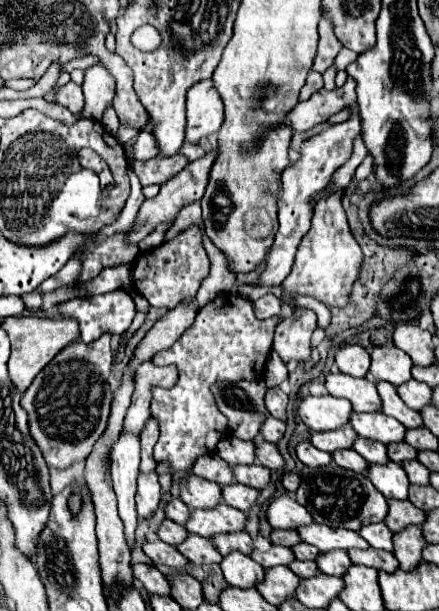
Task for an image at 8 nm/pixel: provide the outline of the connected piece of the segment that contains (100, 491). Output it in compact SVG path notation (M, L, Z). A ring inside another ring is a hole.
M124 367L124 375L122 381L118 385L118 389L114 391L114 401L112 401L112 411L110 411L110 419L108 419L108 427L104 431L104 435L100 437L100 441L94 445L92 453L86 459L86 469L84 469L84 481L90 489L92 495L92 503L94 503L94 513L96 513L96 537L98 537L98 551L100 551L100 569L102 569L102 581L106 585L110 585L112 581L126 581L126 585L132 585L132 573L130 573L130 547L126 543L124 537L124 523L118 515L118 507L116 507L116 495L112 489L112 481L106 475L106 463L108 463L108 455L112 445L116 443L116 439L120 437L122 431L122 423L126 417L126 411L130 407L130 397L134 391L134 371L130 367Z

